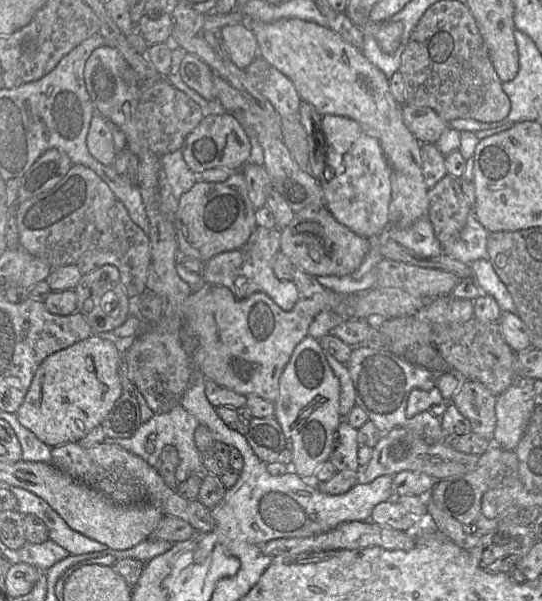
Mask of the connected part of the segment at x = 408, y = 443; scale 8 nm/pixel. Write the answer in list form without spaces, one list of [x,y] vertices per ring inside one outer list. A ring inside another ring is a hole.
[[[396,427],[385,435],[381,435],[377,444],[372,448],[369,463],[364,467],[358,482],[370,483],[382,475],[394,476],[400,471],[414,471],[425,473],[436,480],[461,476],[473,471],[479,456],[457,451],[447,443],[428,444],[419,434],[405,428]]]

